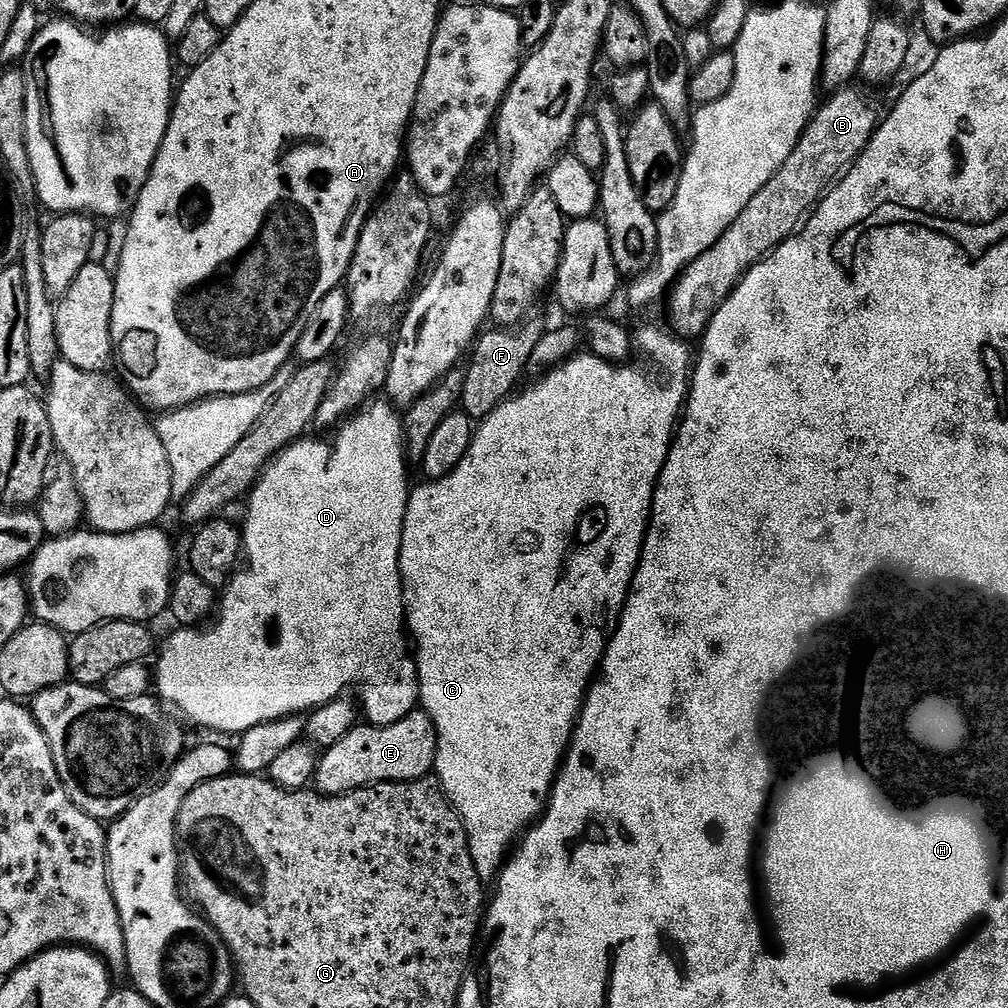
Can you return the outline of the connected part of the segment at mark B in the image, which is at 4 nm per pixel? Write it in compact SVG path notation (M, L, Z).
M845 86L829 96L832 97L813 112L790 158L782 162L774 178L750 198L746 210L734 218L726 234L722 234L706 254L690 261L672 285L667 297L668 316L672 319L671 331L677 336L689 342L695 341L695 336L696 339L703 337L712 316L735 290L736 283L782 241L800 231L825 193L852 169L856 159L866 150L878 127L878 115L871 98L859 92L856 86Z

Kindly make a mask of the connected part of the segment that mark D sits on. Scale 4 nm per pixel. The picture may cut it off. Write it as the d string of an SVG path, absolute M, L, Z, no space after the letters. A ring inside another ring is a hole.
M369 403L339 429L341 432L337 434L332 448L324 440L301 438L284 449L269 464L266 471L260 475L260 481L246 497L248 512L242 523L244 537L242 567L224 585L218 600L218 615L204 627L177 627L175 629L177 632L161 648L159 645L158 655L155 657L156 668L154 664L155 695L165 705L173 704L186 719L193 720L198 727L213 728L216 732L222 732L221 734L243 734L260 723L283 720L285 716L304 714L320 708L337 697L343 697L348 692L347 688L355 686L356 680L361 684L358 700L367 723L377 726L393 724L417 711L420 704L420 679L415 659L410 655L409 641L406 639L404 587L400 577L402 526L410 495L410 483L408 484L410 461L406 455L401 413L391 403L376 403Z

